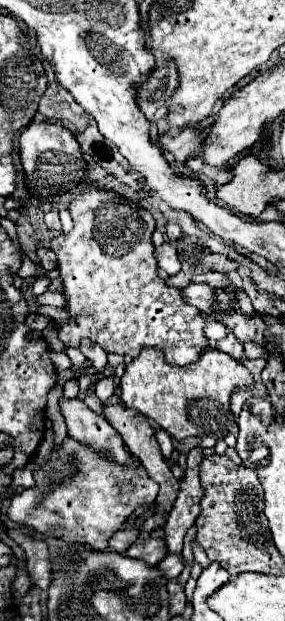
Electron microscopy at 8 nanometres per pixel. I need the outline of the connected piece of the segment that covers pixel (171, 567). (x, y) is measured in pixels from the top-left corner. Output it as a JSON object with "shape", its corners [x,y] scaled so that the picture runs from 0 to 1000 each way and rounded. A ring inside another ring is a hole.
{"shape":[[[589,892],[568,905],[554,905],[547,915],[554,915],[568,924],[582,924],[589,934],[618,934],[625,924],[646,918],[646,905],[639,905],[639,895]]]}

